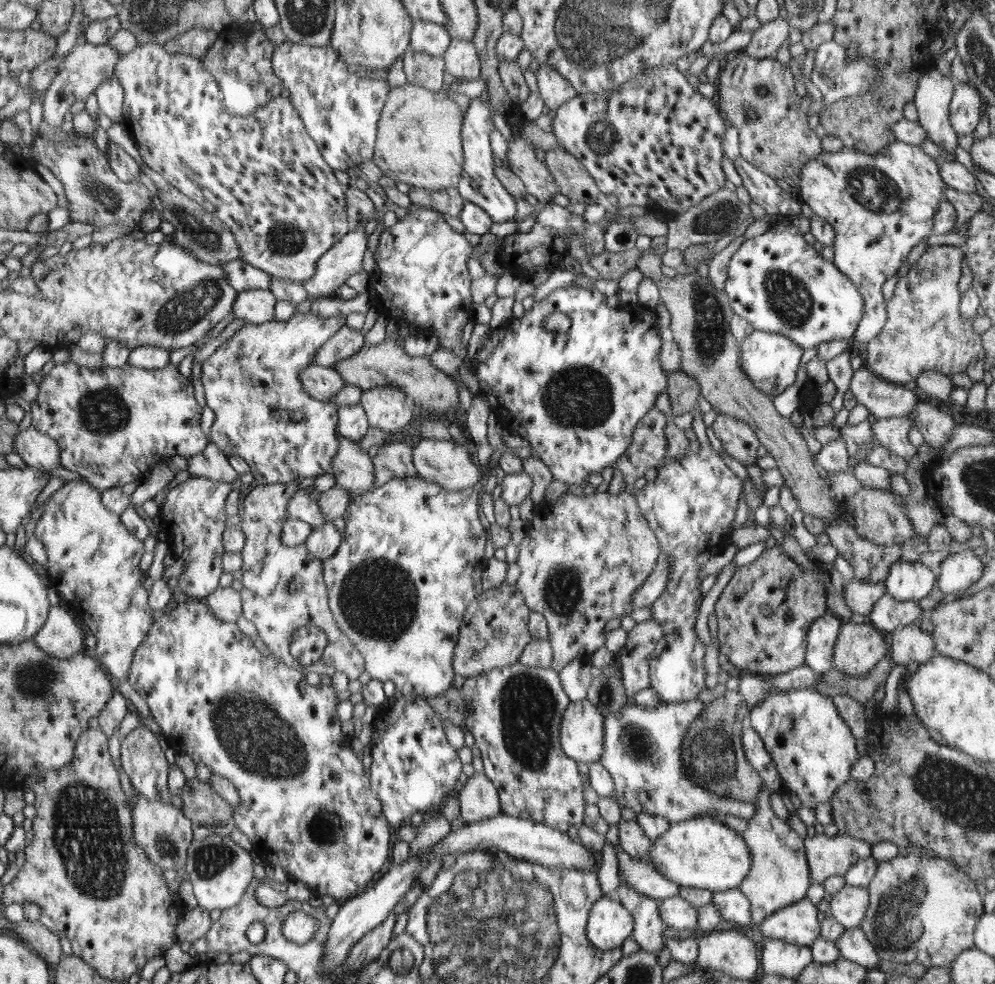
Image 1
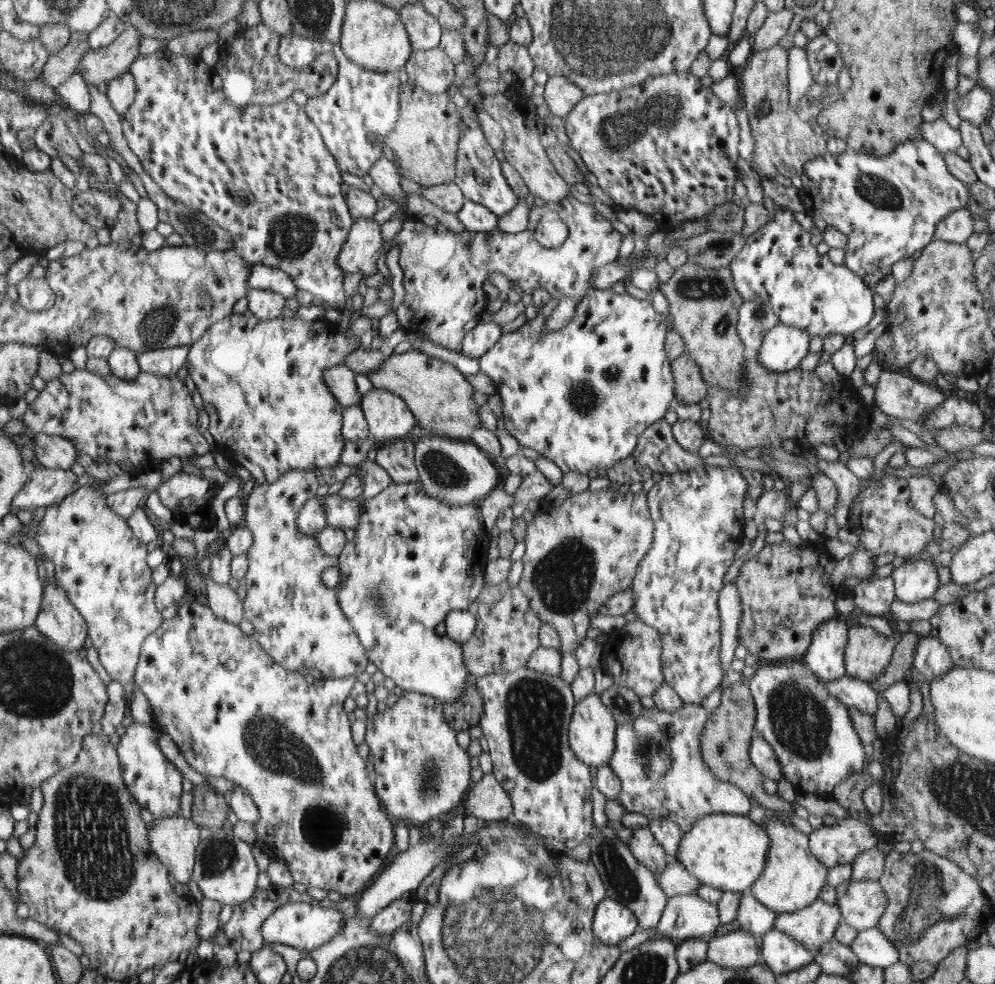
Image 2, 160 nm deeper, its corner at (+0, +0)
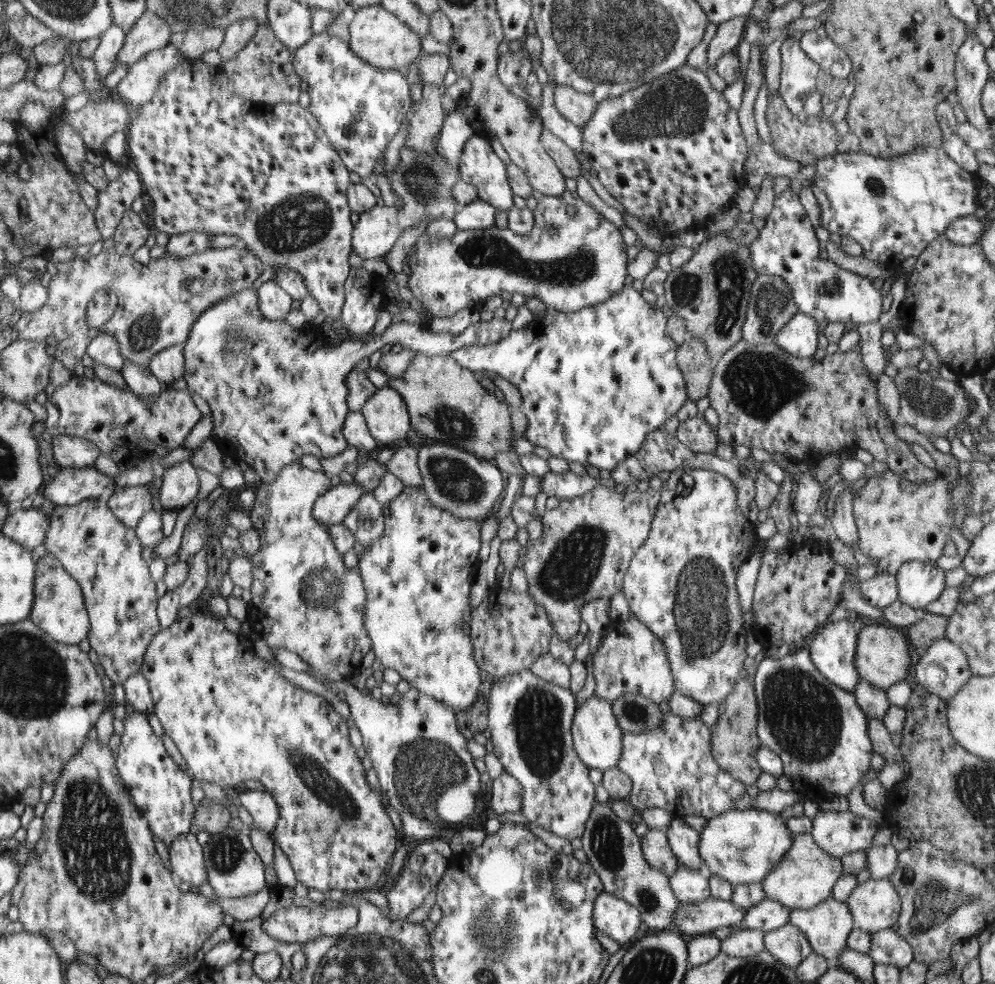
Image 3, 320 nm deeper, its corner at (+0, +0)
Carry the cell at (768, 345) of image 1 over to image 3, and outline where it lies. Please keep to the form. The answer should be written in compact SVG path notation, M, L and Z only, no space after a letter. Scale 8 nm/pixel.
M797 312L780 332L774 342L796 358L809 358L818 355L818 321Z

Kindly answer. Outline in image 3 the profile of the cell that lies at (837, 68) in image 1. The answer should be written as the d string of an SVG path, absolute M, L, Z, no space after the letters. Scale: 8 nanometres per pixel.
M824 24L803 32L799 43L802 50L832 77L847 81L852 72L851 58L828 36Z

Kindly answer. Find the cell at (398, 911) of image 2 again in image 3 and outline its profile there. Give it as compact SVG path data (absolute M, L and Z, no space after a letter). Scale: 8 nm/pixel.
M436 838L419 842L413 845L410 850L408 863L402 874L396 877L395 887L386 894L390 913L387 918L395 920L406 920L407 916L416 910L424 902L424 898L437 888L437 884L442 880L444 873L450 867L450 858L454 854L446 838Z

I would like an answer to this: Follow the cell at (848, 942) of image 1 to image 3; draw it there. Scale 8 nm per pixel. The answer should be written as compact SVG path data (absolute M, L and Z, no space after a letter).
M890 929L872 933L869 956L875 964L885 964L897 967L906 966L913 961L913 948L909 942Z

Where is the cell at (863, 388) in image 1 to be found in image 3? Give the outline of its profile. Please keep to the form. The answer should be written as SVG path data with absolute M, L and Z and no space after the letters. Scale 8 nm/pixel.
M915 365L898 369L894 379L900 395L899 414L905 424L910 424L925 436L944 436L950 430L962 430L963 420L971 414L965 389L959 380L946 380L942 377L931 376L928 372L920 371Z

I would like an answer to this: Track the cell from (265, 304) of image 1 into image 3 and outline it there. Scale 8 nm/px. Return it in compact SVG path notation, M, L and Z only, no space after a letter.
M275 280L263 282L257 289L259 309L267 319L284 320L291 311L293 298Z

